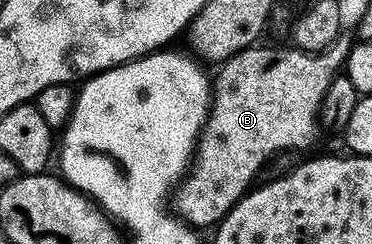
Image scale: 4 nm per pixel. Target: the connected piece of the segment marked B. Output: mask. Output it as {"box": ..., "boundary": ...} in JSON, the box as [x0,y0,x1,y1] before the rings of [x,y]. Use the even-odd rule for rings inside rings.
{"box":[174,35,353,227],"boundary":[[[341,35],[327,49],[318,53],[306,53],[295,47],[253,47],[238,51],[217,68],[220,70],[217,71],[216,77],[214,73],[212,81],[212,103],[204,127],[200,130],[200,140],[196,142],[192,164],[174,189],[175,212],[187,224],[193,227],[219,225],[220,220],[236,206],[237,201],[249,192],[250,186],[257,180],[255,177],[259,175],[260,168],[271,157],[276,157],[287,149],[308,149],[315,143],[320,104],[324,102],[332,78],[337,76],[353,44],[353,38]]]}

